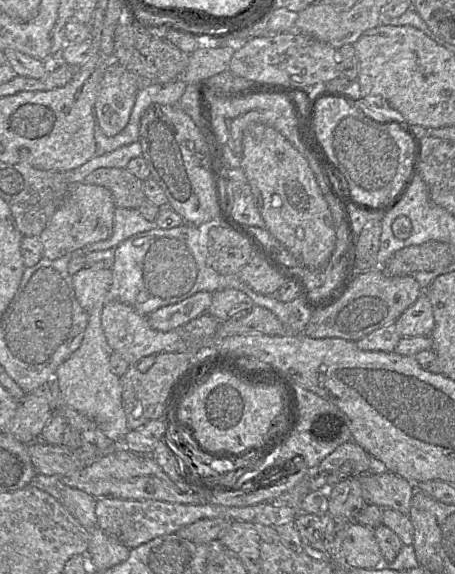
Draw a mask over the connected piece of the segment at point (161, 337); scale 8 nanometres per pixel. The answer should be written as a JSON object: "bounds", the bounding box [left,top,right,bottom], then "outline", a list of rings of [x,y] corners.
{"bounds":[101,302,186,366],"outline":[[[121,302],[105,303],[101,311],[101,327],[111,351],[120,354],[130,366],[135,366],[143,357],[160,353],[186,351],[177,329],[162,332],[151,328],[147,316],[140,315],[132,307]]]}

